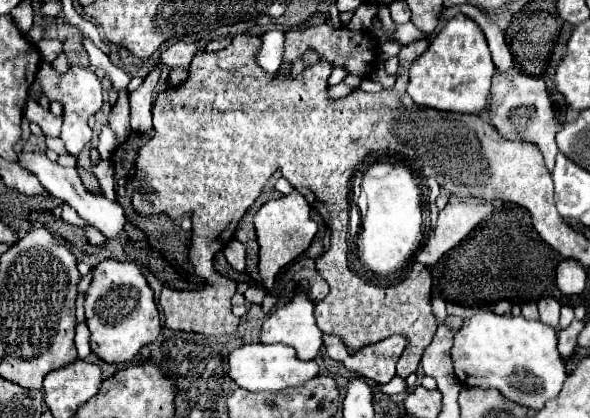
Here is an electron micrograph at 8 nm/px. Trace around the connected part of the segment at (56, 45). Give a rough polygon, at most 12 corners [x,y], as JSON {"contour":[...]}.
{"contour":[[41,40],[37,50],[43,62],[53,62],[63,52],[61,40]]}

